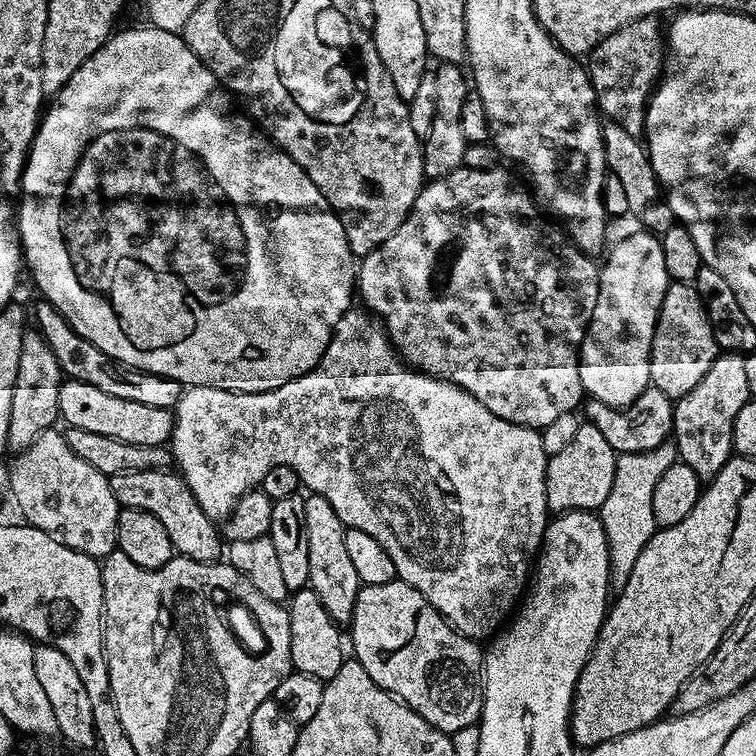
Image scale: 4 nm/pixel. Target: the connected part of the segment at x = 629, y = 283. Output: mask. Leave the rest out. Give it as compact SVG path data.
M647 230L630 234L622 242L607 249L608 261L600 268L598 302L594 306L588 333L580 347L580 377L585 393L598 402L606 402L611 408L629 409L650 386L650 350L662 298L670 283L666 274L666 261L662 255L660 236Z

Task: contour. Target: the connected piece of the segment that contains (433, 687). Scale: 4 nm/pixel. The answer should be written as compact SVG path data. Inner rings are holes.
M399 578L385 584L366 584L356 595L352 631L351 655L392 695L408 704L430 726L453 734L464 727L475 725L484 708L484 678L482 665L484 652L475 639L462 635L444 616L414 587Z

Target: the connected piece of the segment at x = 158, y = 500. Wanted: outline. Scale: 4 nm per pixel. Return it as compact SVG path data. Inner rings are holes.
M151 468L134 474L118 474L111 477L111 481L114 498L120 503L120 507L137 508L154 514L154 518L162 522L166 534L170 534L170 542L179 555L190 558L194 562L206 562L207 564L221 559L221 533L214 521L202 510L202 506L198 506L183 476L172 470Z

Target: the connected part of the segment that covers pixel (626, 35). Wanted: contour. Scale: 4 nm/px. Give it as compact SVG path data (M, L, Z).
M650 16L630 22L622 30L610 34L586 60L588 79L596 91L599 111L611 123L622 126L622 130L637 138L645 135L648 101L666 68L666 40L660 23Z

